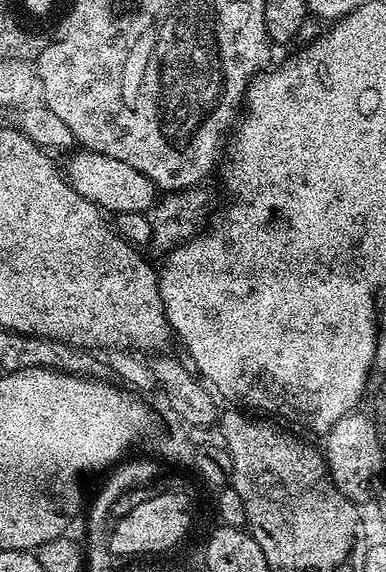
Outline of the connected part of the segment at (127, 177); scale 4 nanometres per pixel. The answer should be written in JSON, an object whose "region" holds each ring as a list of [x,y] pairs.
{"region":[[[85,149],[73,152],[66,165],[66,176],[78,195],[82,195],[90,203],[94,203],[105,214],[118,213],[143,213],[156,205],[158,190],[154,182],[142,175],[140,171],[134,171],[134,167],[127,163],[121,163],[119,159],[110,159],[110,155],[90,152]]]}

